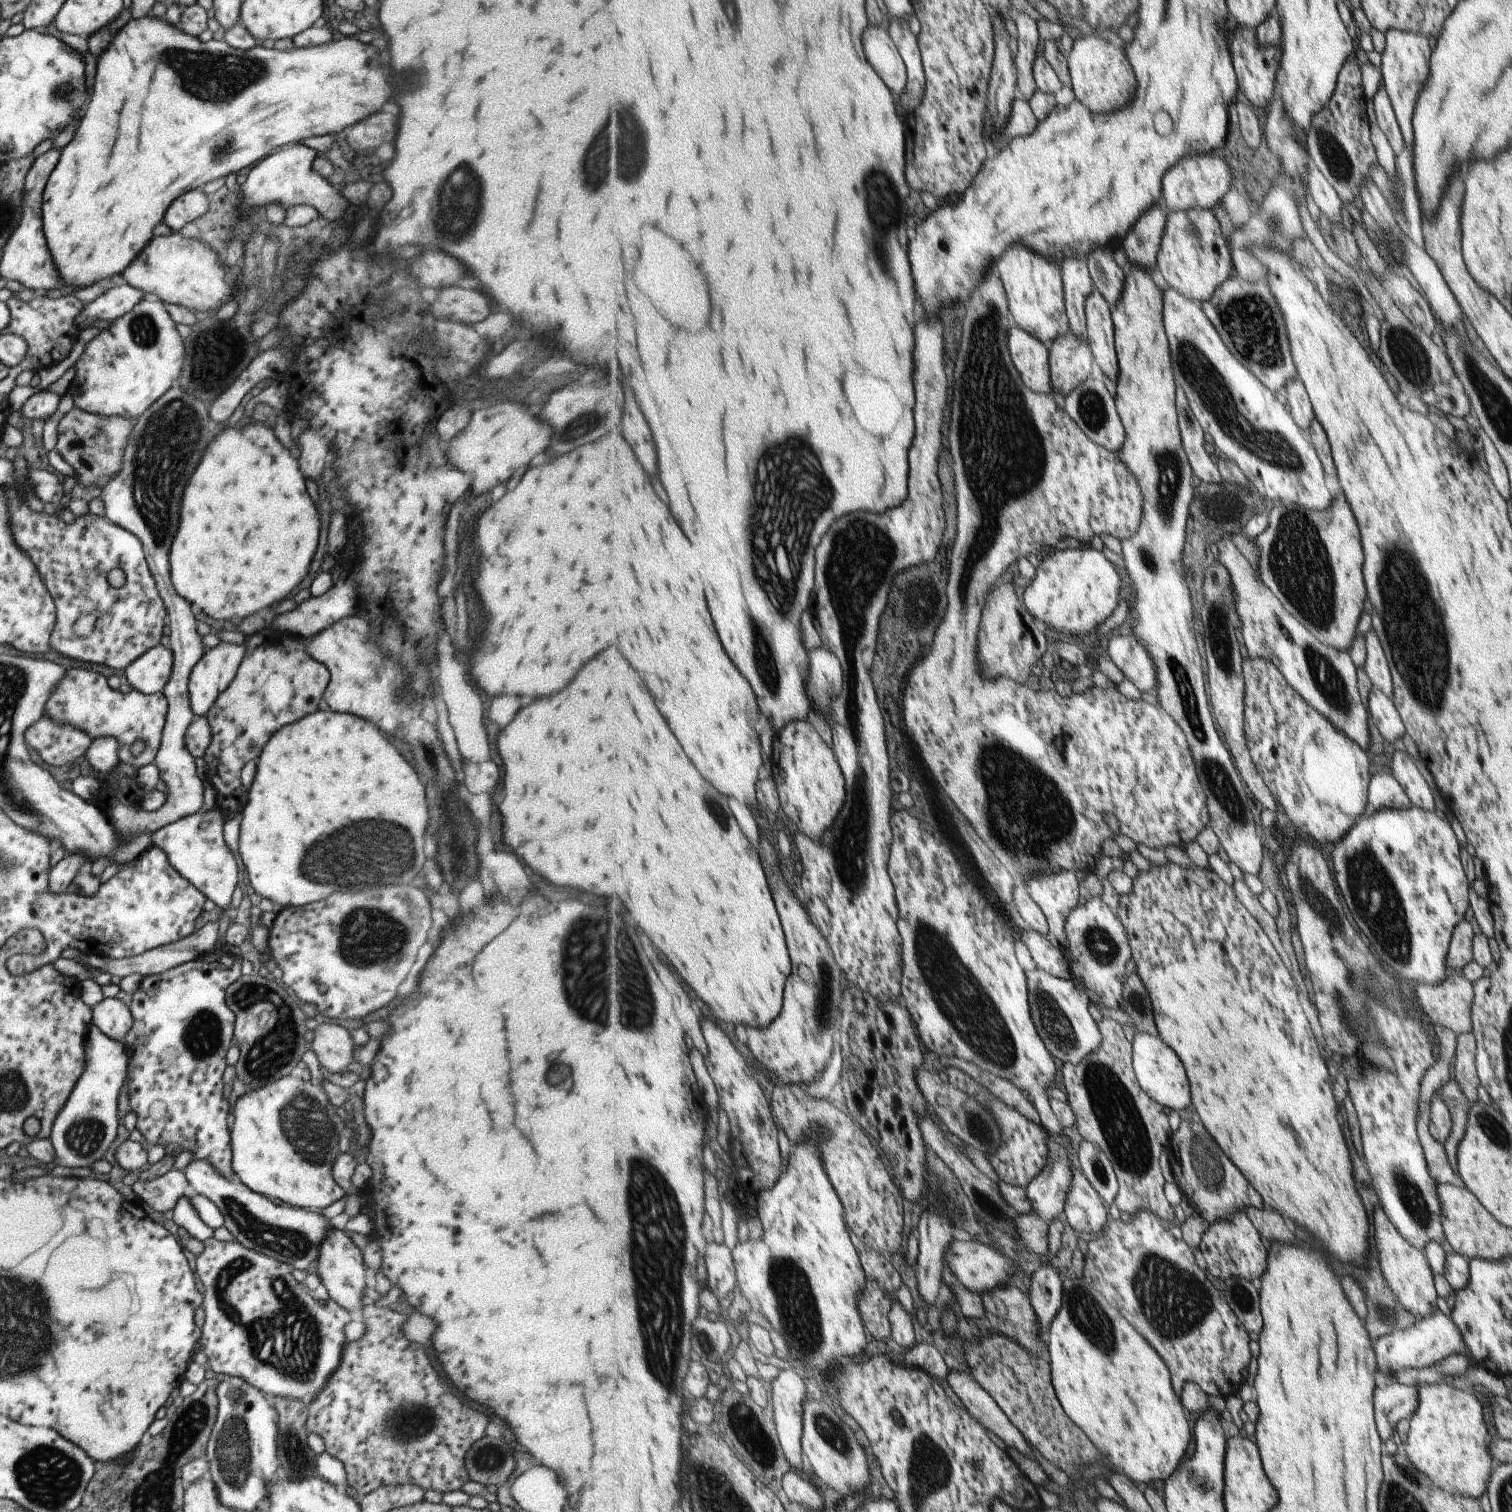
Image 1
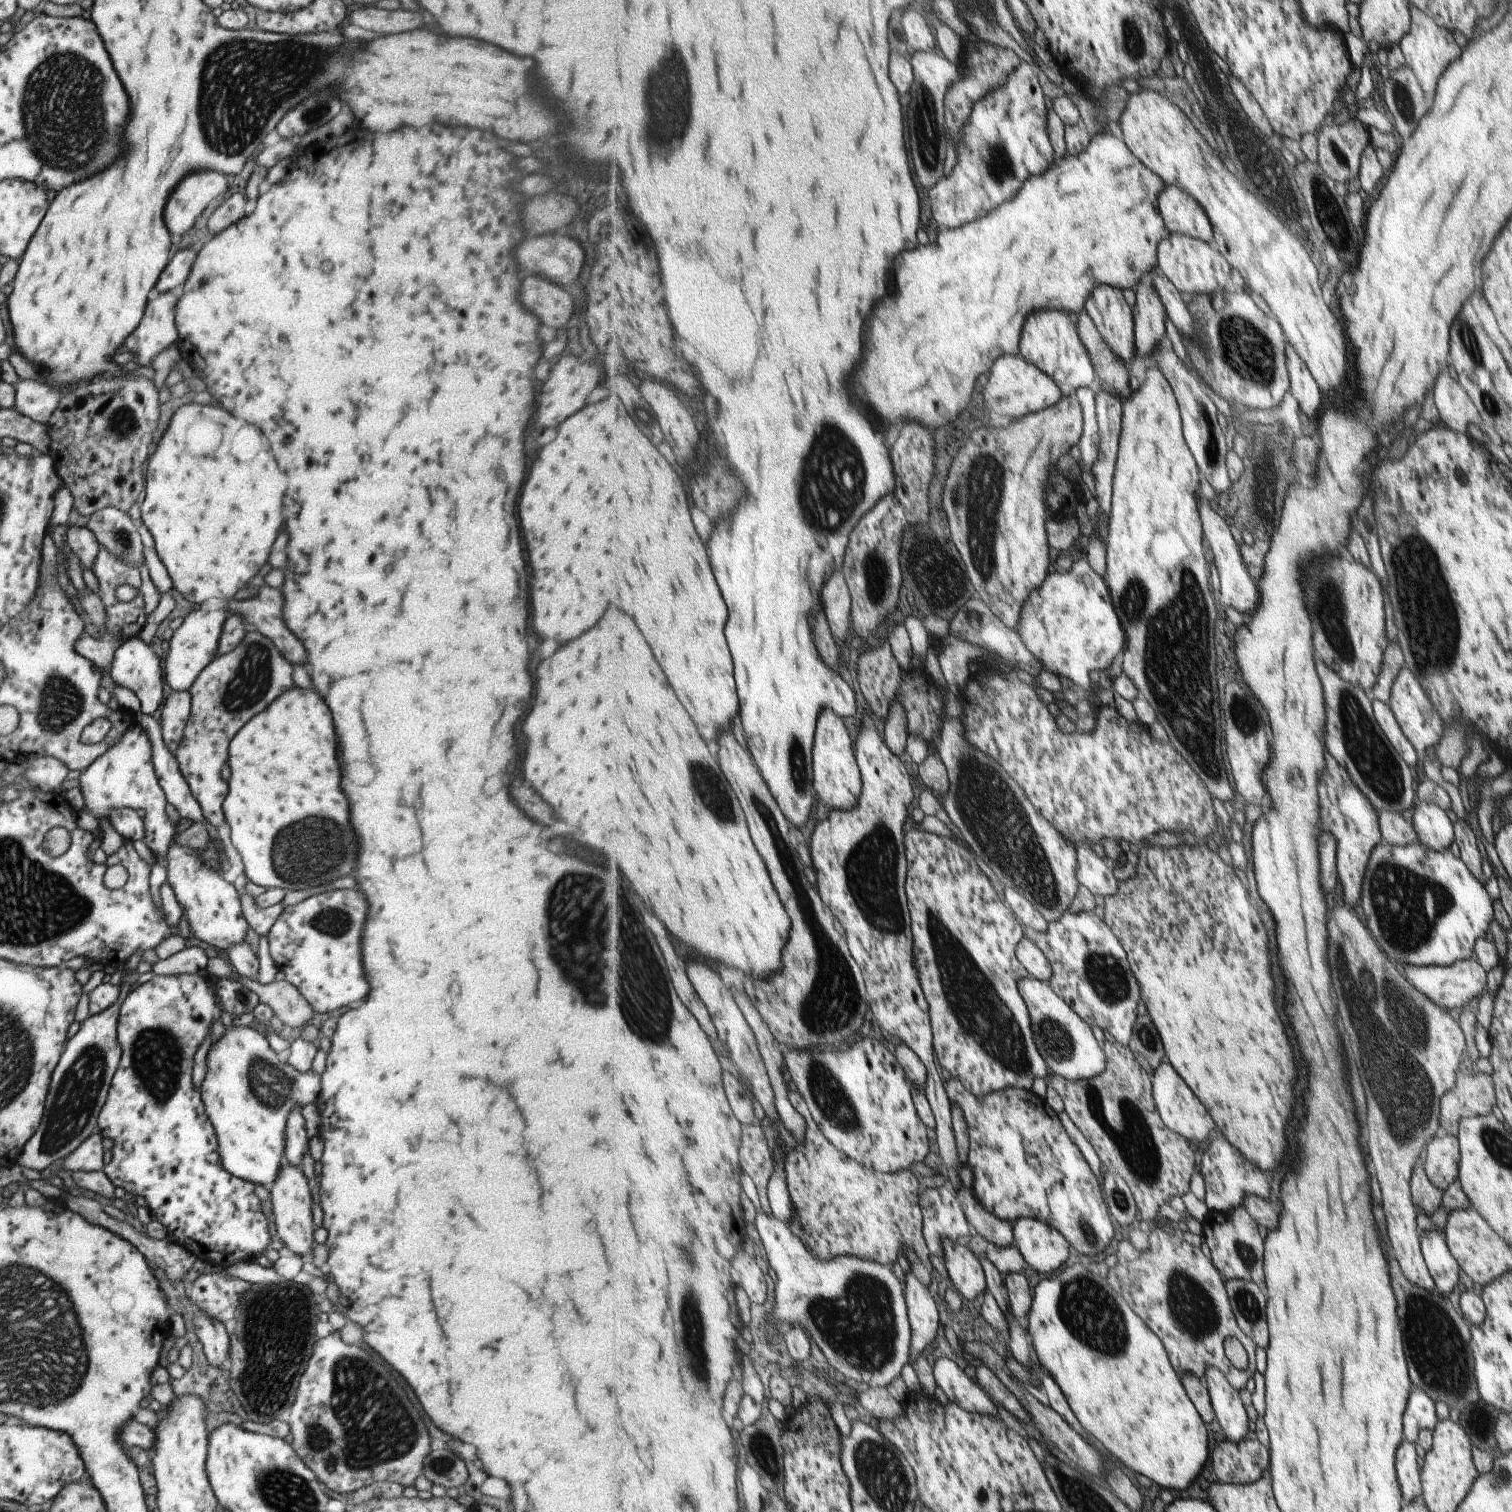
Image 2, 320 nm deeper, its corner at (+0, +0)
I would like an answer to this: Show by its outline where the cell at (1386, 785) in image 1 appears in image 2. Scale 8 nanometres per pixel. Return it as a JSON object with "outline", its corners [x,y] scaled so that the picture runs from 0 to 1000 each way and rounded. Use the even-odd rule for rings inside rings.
{"outline":[[[912,536],[913,554],[923,560],[929,560],[937,556],[936,548],[930,540],[921,536]]]}

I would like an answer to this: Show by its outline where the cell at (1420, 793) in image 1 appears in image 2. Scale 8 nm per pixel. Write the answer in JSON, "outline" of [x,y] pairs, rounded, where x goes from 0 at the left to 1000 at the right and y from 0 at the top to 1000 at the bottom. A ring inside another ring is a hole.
{"outline":[[[942,528],[938,529],[933,540],[933,546],[936,548],[937,556],[947,563],[958,562],[962,556],[962,548],[957,542],[956,537],[949,532],[941,532]]]}

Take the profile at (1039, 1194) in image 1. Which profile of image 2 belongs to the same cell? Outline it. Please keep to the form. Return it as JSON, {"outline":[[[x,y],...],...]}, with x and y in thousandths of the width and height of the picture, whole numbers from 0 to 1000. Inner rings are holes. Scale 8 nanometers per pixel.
{"outline":[[[676,806],[671,808],[671,818],[678,833],[687,842],[700,840],[710,827],[702,814],[685,806]]]}

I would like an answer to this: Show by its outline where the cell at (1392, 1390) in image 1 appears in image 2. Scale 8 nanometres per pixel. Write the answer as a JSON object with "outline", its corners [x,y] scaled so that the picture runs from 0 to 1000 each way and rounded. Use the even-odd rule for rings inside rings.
{"outline":[[[928,954],[924,958],[924,963],[923,963],[923,972],[924,972],[924,980],[925,980],[925,985],[929,993],[933,992],[940,992],[939,982],[938,972],[936,968],[935,956]]]}

